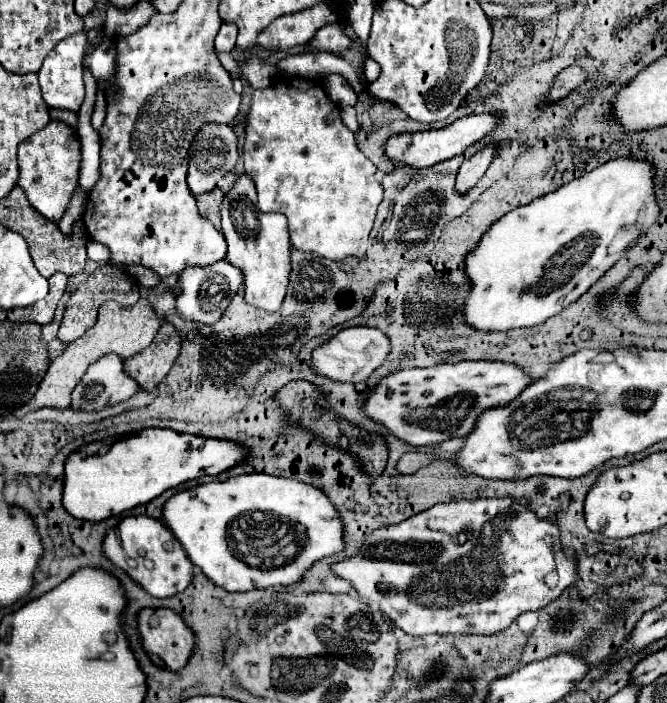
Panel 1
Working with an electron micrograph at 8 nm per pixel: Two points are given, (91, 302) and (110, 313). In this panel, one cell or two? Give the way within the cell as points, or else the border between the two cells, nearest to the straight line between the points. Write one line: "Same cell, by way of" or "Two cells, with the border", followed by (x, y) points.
Two cells, with the border (87, 332), (95, 327), (99, 310), (104, 303), (113, 301), (124, 307), (129, 307), (136, 303)

